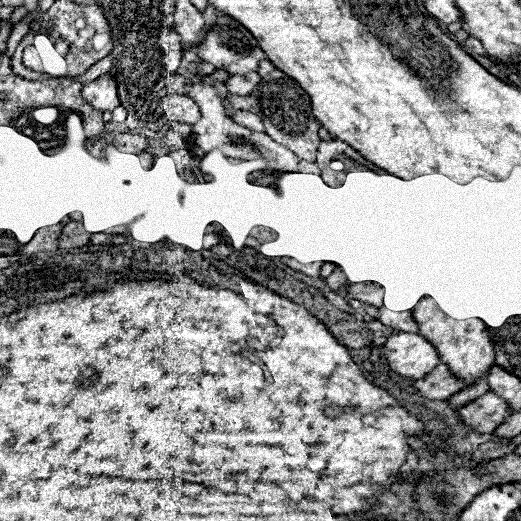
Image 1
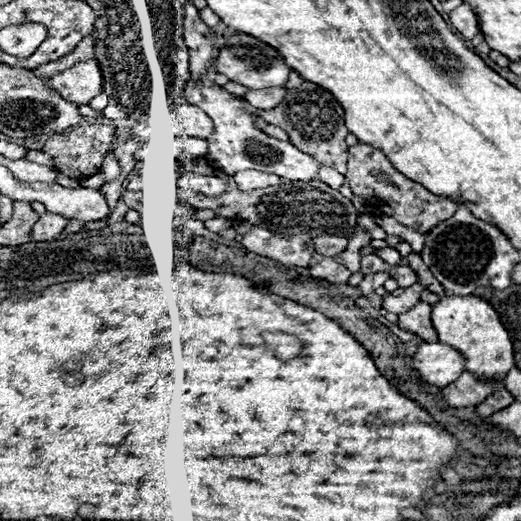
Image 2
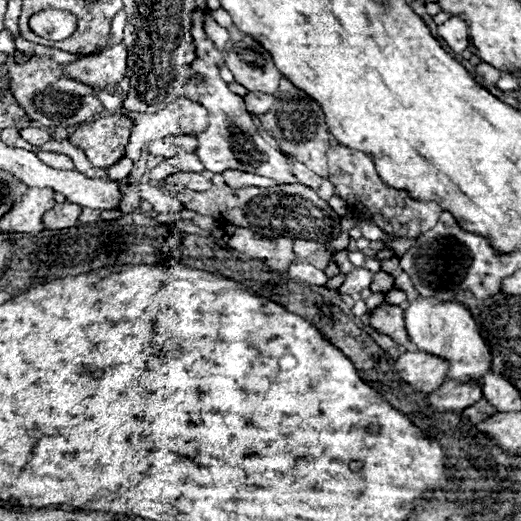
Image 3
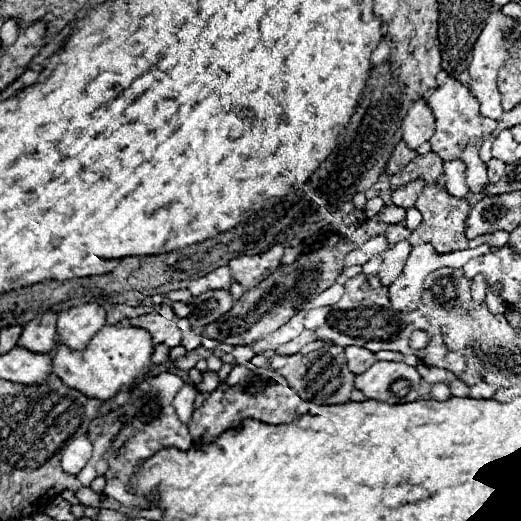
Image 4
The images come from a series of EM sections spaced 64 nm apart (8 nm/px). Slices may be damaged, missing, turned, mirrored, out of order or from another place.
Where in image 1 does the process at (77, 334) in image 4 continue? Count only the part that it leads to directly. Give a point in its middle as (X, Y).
(409, 355)

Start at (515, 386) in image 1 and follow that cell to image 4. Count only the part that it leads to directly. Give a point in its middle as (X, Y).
(17, 365)

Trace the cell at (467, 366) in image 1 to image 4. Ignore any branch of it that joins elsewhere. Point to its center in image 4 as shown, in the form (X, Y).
(115, 357)

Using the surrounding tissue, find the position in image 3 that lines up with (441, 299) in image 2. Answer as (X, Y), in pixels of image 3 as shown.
(420, 309)

